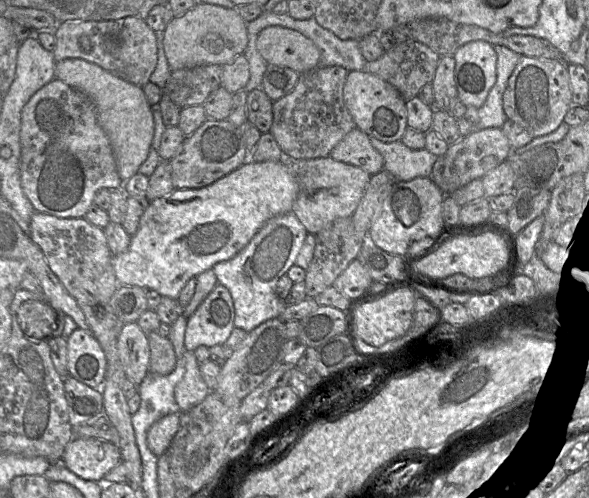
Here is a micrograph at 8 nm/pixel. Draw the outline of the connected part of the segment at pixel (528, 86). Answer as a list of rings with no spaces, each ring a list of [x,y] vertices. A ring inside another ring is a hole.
[[[521,56],[503,94],[503,109],[510,119],[525,128],[532,138],[554,132],[573,105],[569,72],[565,62]]]

